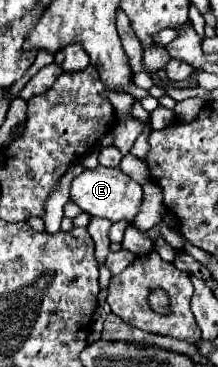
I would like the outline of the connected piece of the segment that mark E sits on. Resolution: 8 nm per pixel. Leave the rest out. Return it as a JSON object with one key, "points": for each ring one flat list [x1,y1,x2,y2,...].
{"points":[[105,166,85,170,73,180,69,190,69,200,75,202,83,212,97,218,107,218,111,222,119,222,119,220,133,222,135,214,139,212,141,198,143,198,141,184,131,180,125,172,121,172,121,168,105,168]]}

